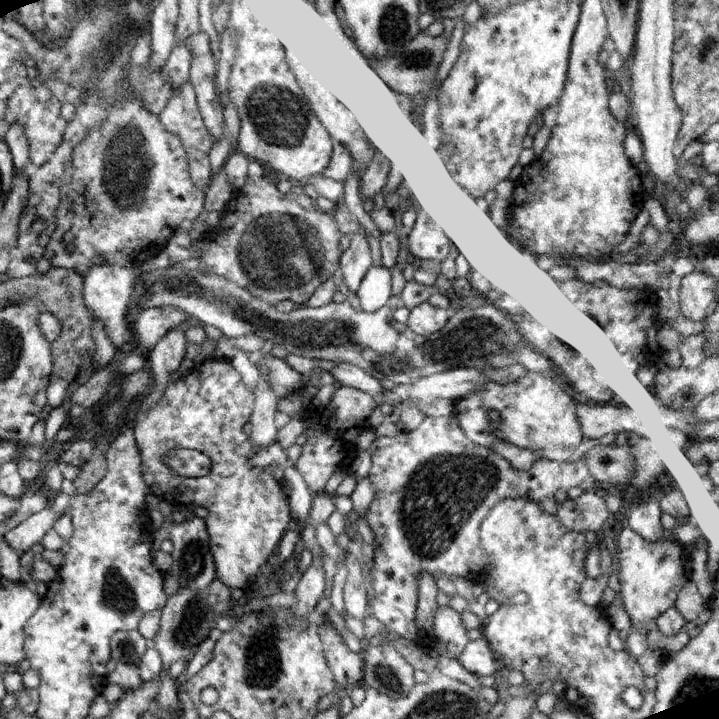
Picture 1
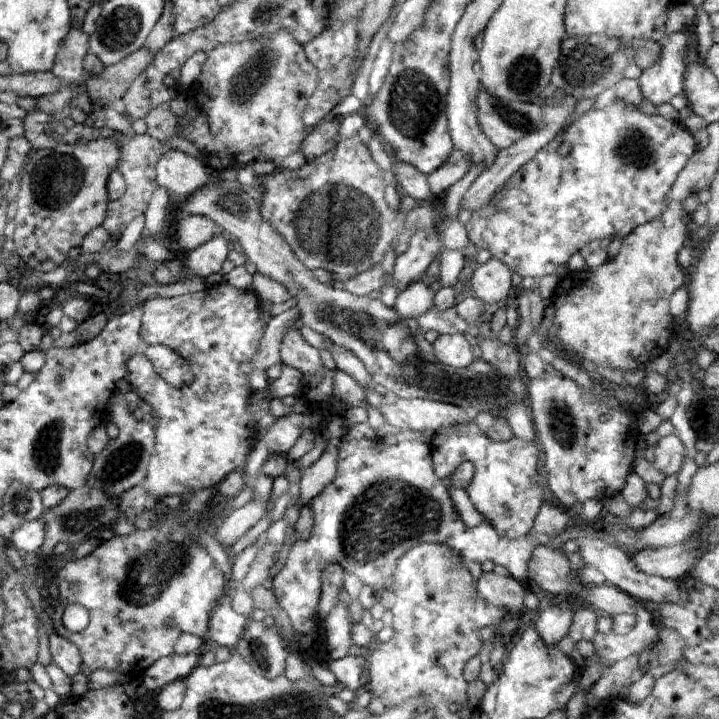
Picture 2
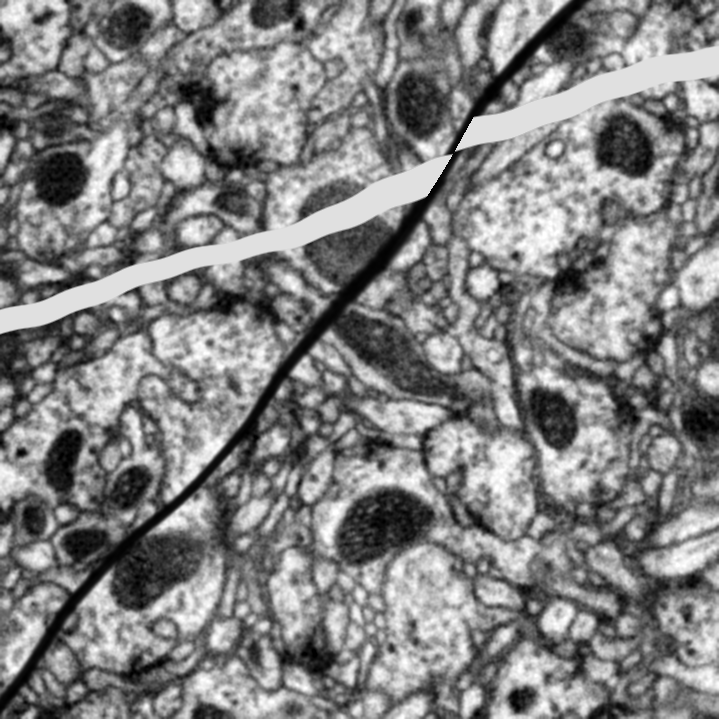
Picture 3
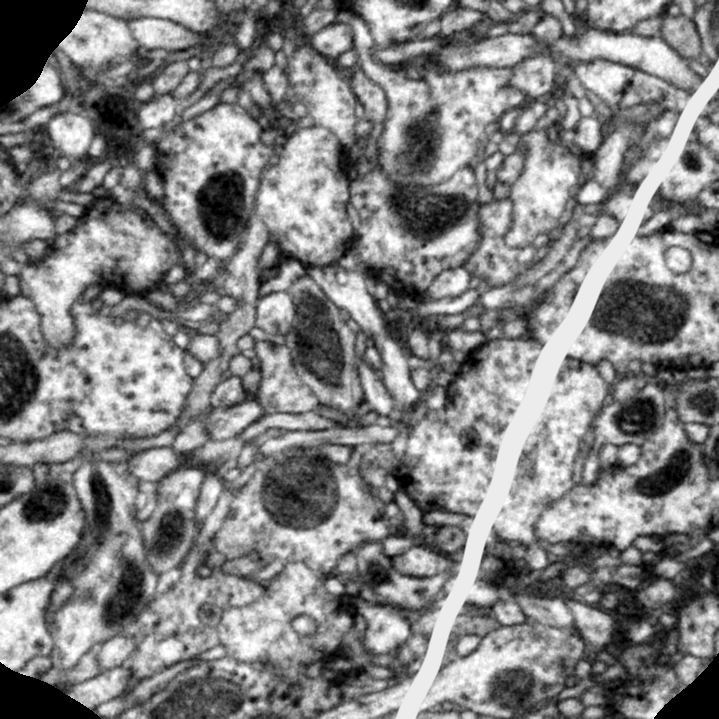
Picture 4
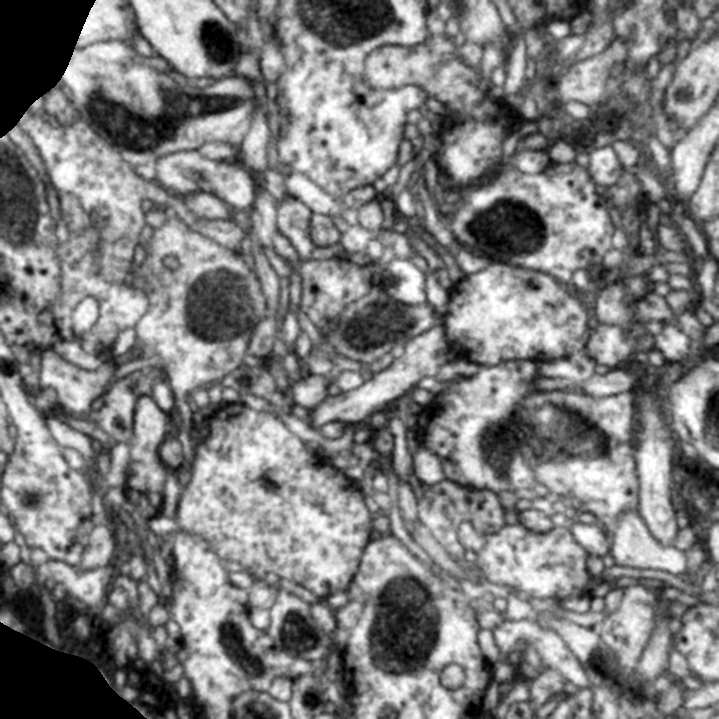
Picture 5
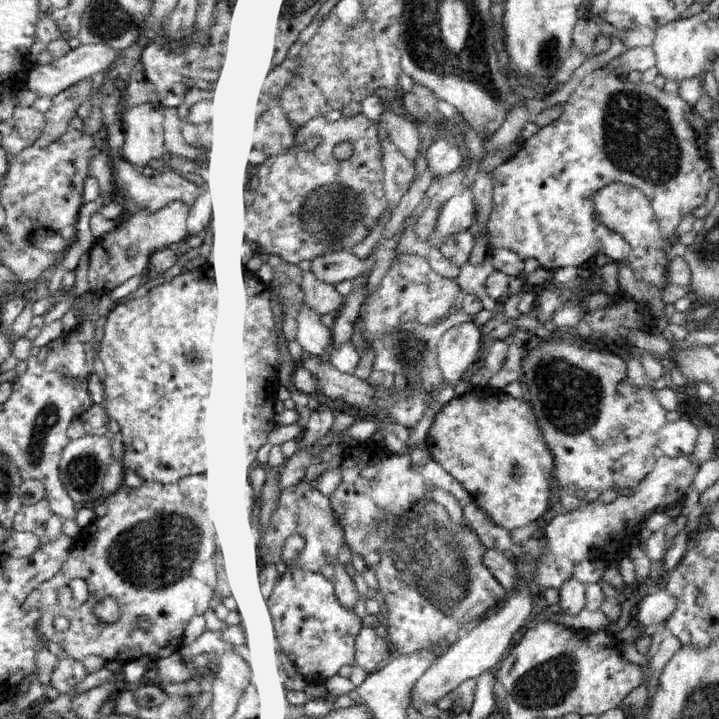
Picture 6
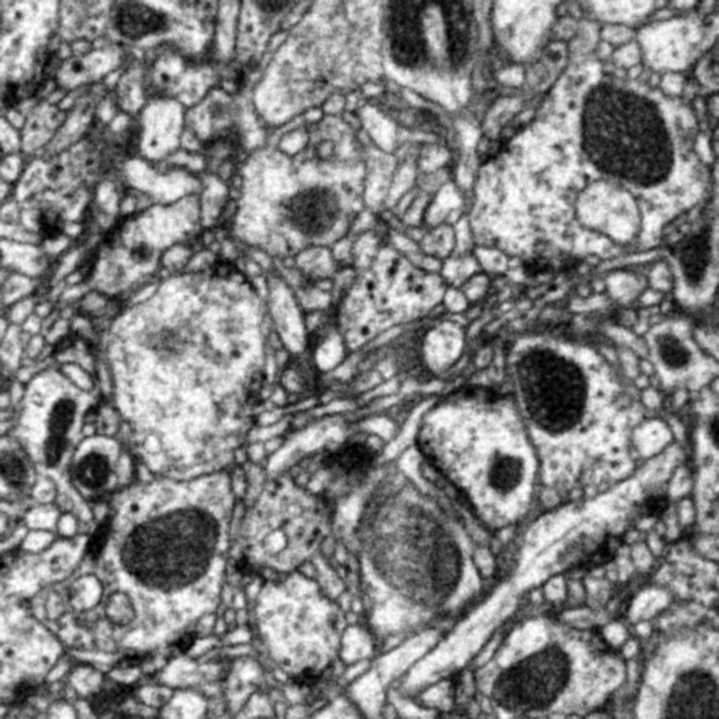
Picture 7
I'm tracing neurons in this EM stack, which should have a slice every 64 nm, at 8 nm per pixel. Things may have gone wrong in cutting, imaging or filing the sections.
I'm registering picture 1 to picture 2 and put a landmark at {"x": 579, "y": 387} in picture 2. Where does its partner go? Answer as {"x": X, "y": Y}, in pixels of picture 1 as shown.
{"x": 581, "y": 272}

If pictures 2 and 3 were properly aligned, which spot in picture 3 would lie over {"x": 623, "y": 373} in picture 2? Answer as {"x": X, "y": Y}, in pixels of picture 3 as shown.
{"x": 617, "y": 371}

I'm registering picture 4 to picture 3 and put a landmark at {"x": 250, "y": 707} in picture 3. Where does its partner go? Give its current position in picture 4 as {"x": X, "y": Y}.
{"x": 640, "y": 137}

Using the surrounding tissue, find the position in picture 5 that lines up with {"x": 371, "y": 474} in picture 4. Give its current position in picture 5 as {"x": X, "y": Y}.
{"x": 241, "y": 376}

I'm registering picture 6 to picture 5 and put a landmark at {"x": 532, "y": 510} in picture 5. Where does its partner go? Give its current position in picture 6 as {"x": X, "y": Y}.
{"x": 355, "y": 588}

